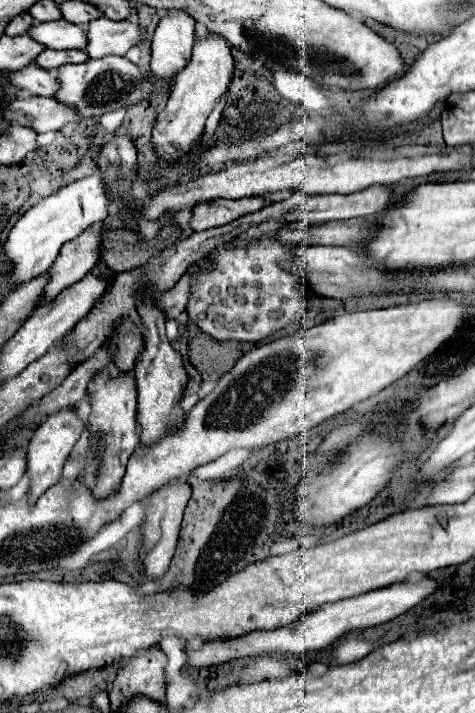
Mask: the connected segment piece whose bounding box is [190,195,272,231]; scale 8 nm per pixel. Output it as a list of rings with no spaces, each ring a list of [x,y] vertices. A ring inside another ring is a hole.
[[[244,197],[244,199],[214,199],[206,203],[198,203],[192,213],[194,217],[190,219],[192,231],[204,231],[212,227],[222,227],[226,223],[232,223],[234,219],[256,213],[264,207],[272,205],[270,199],[264,197]]]

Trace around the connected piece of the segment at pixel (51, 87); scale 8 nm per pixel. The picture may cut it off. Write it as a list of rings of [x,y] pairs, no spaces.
[[[24,67],[20,71],[8,73],[12,85],[20,87],[22,91],[28,91],[32,95],[42,95],[42,97],[54,97],[56,91],[60,89],[60,83],[56,83],[56,71],[44,69],[44,67]]]

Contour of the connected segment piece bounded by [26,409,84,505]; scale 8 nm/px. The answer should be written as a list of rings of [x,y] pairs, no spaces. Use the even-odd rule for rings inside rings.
[[[74,409],[58,411],[56,415],[50,415],[34,433],[30,445],[28,445],[28,475],[30,475],[30,487],[28,487],[28,503],[36,503],[36,499],[54,483],[62,479],[62,467],[74,447],[74,443],[80,439],[80,433],[84,429],[84,423],[78,419]]]

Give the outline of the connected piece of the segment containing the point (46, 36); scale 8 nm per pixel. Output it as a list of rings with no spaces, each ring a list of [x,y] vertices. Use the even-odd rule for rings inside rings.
[[[66,19],[48,21],[48,23],[36,23],[28,33],[32,35],[32,39],[46,45],[48,49],[84,49],[86,43],[88,43],[88,31],[84,27],[80,27],[80,25],[66,23]]]

